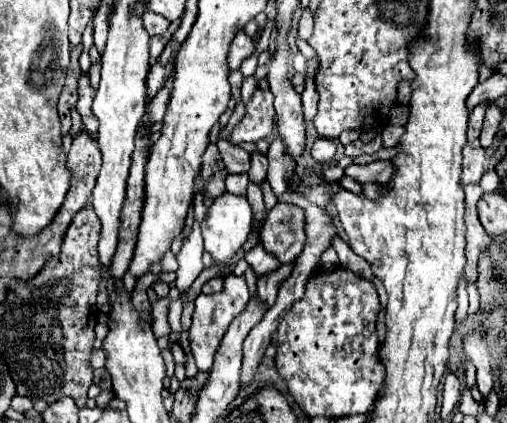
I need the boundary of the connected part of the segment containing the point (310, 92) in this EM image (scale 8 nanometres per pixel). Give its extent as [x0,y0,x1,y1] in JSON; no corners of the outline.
[301,75,317,121]

